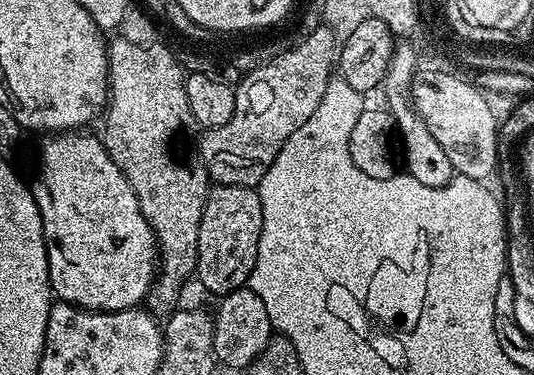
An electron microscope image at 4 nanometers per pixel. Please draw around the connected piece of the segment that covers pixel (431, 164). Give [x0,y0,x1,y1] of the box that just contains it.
[385,47,455,188]

